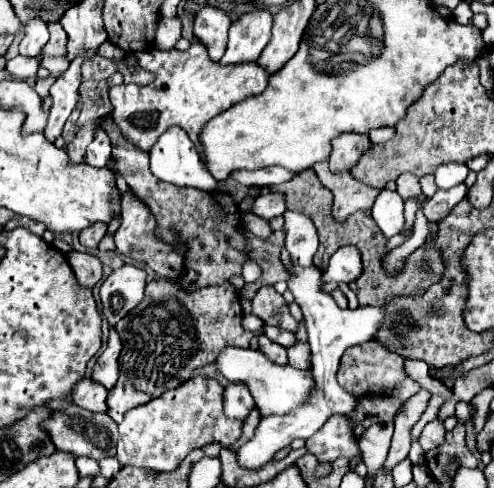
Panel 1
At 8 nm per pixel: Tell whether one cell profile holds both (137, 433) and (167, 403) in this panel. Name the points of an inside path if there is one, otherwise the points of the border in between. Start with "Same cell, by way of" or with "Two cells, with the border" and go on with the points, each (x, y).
Same cell, by way of (138, 441), (156, 420)

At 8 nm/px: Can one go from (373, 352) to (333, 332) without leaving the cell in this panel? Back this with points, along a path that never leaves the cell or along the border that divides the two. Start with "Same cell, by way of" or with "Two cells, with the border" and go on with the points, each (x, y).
Two cells, with the border (357, 397), (346, 392), (338, 384), (337, 371), (339, 370), (339, 363), (347, 349), (350, 349), (352, 346), (365, 344), (374, 339)

